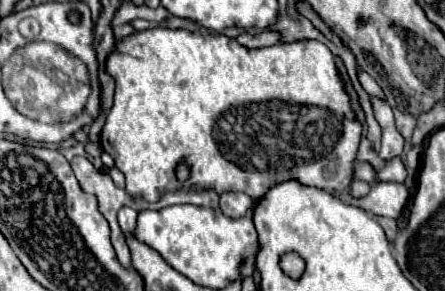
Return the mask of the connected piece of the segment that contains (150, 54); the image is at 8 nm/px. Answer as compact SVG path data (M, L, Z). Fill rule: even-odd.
M147 29L137 31L129 35L125 41L117 41L115 51L107 59L107 71L115 77L115 99L113 107L107 113L105 127L101 131L101 147L115 159L115 167L125 175L127 181L127 193L131 197L141 197L145 201L157 201L165 191L177 191L177 189L213 189L215 193L223 195L229 191L243 191L251 199L259 199L265 195L265 191L281 181L287 179L299 179L303 185L319 187L325 191L349 191L349 185L353 181L353 163L357 157L359 141L361 141L361 123L357 121L357 115L351 107L351 97L345 91L345 83L337 71L333 53L315 39L303 39L293 43L281 43L275 47L261 47L261 49L247 49L239 45L233 37L227 35L201 35L201 33L189 33L185 29ZM185 163L191 171L187 181L179 181L175 171L177 165Z

